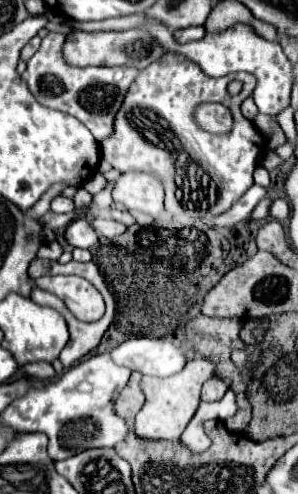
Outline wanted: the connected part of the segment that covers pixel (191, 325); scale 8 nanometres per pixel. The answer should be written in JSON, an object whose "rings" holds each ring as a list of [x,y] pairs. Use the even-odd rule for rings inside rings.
{"rings":[[[197,315],[195,319],[191,319],[187,323],[187,337],[193,343],[193,349],[199,351],[203,357],[207,357],[209,361],[213,361],[217,365],[217,373],[221,377],[225,377],[225,381],[229,381],[229,387],[237,393],[237,401],[239,401],[239,411],[235,417],[227,419],[225,425],[231,431],[243,431],[249,421],[251,421],[251,403],[247,399],[247,385],[251,383],[251,375],[249,371],[243,373],[235,367],[235,363],[231,361],[231,351],[233,349],[243,349],[245,343],[239,339],[239,331],[243,327],[243,321],[237,317],[229,317],[229,319],[217,319],[217,317],[205,317],[205,315]]]}

